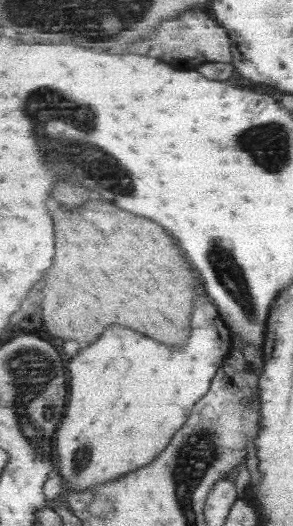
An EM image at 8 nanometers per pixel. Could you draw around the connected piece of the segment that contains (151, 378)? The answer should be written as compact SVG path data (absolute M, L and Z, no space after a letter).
M198 294L196 296L196 308L194 308L194 316L192 319L192 330L190 340L188 344L182 348L182 350L174 350L166 344L160 344L160 340L152 340L132 328L124 328L124 326L112 326L108 332L102 334L102 338L88 346L84 352L80 352L76 358L72 357L72 362L68 364L70 368L70 406L68 406L68 412L66 412L66 418L62 420L62 428L57 430L57 467L59 475L62 474L61 479L68 482L70 486L66 486L69 492L72 490L86 490L87 488L94 488L98 484L104 484L104 482L110 482L110 480L116 480L116 478L122 478L124 474L136 472L138 468L154 462L158 458L160 452L164 452L164 448L168 448L168 444L172 442L174 434L188 422L188 416L192 414L192 408L196 406L196 402L200 402L213 383L214 377L224 364L226 354L233 350L232 348L232 330L229 325L225 323L225 320L221 317L221 313L216 308L216 304L210 302L208 296L202 296Z

